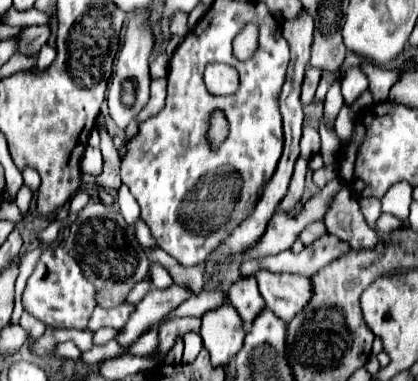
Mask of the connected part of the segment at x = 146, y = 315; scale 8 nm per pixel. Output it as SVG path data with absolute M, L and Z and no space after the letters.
M172 284L170 288L158 290L152 288L144 300L136 306L136 312L130 316L130 320L126 322L122 334L116 336L116 340L122 346L130 346L136 338L140 338L148 328L152 328L154 324L160 324L162 320L168 318L168 314L182 304L186 298L190 298L192 292L186 286L178 286Z

